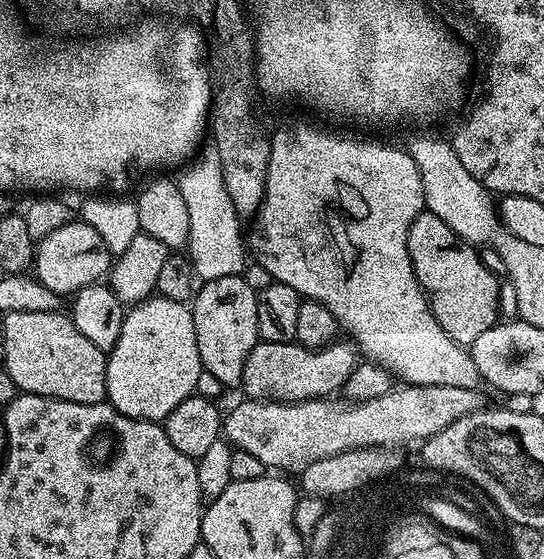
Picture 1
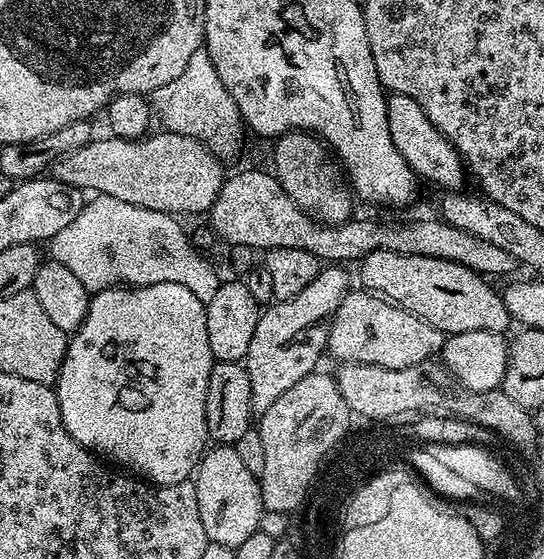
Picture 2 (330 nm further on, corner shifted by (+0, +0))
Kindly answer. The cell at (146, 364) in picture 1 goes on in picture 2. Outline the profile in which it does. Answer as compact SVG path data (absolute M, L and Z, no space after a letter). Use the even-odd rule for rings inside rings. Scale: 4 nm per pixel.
M169 280L161 284L117 286L95 293L88 301L88 313L82 326L77 332L71 333L66 358L62 362L62 370L54 385L58 406L62 410L62 422L70 438L74 438L74 442L78 442L93 454L109 456L113 460L111 461L113 465L143 478L153 486L177 484L189 479L199 468L200 457L204 455L206 445L209 443L206 426L206 390L210 386L210 370L214 361L210 350L210 334L206 334L205 307L205 301L199 300L189 288Z

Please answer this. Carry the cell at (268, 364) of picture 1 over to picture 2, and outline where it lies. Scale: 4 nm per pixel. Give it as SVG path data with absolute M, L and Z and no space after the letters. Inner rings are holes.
M349 290L342 298L338 310L328 327L327 355L333 356L340 364L369 364L382 366L386 370L402 370L403 368L420 368L423 360L435 357L443 348L446 334L434 326L430 326L422 318L410 314L405 308L393 304L391 300L367 290Z

